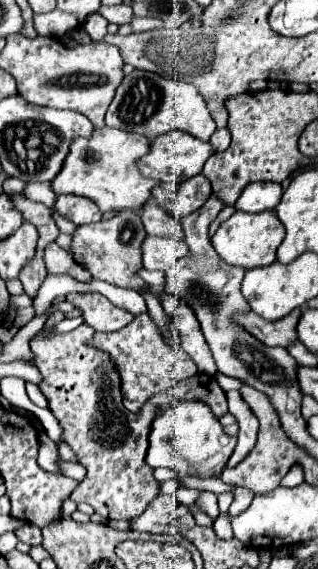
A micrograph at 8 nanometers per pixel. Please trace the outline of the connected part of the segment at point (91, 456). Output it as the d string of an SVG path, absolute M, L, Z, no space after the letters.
M97 292L70 293L66 300L81 308L85 324L67 334L53 334L53 328L65 318L61 310L53 310L43 330L31 340L31 352L35 366L43 376L39 390L47 398L49 410L63 428L63 442L69 444L77 460L87 468L85 482L77 486L77 492L71 494L71 500L87 502L103 518L131 520L141 516L149 502L159 494L159 484L153 478L153 468L145 462L147 434L159 404L169 404L175 400L201 400L211 406L217 418L221 418L227 412L227 398L215 376L197 374L197 378L191 376L181 380L177 388L169 388L151 396L139 412L129 412L121 404L121 378L115 360L89 342L95 330L115 332L125 328L133 320L133 314L111 304L103 294Z

